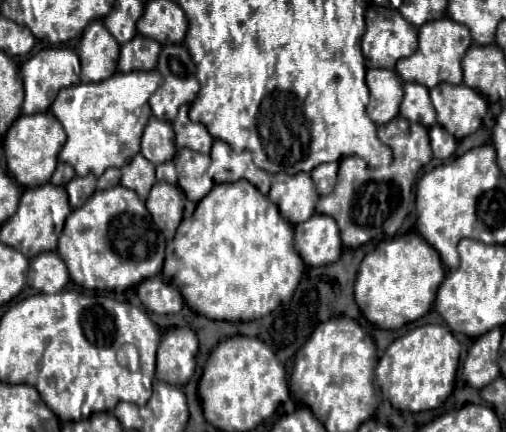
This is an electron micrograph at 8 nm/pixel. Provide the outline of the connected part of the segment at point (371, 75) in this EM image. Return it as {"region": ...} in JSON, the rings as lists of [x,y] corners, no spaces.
{"region":[[[367,69],[367,87],[371,93],[367,115],[377,123],[385,125],[399,115],[403,99],[403,81],[393,69]]]}

